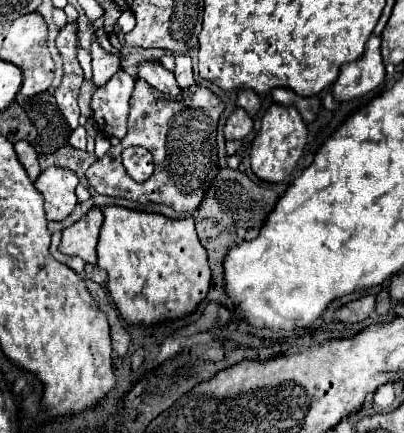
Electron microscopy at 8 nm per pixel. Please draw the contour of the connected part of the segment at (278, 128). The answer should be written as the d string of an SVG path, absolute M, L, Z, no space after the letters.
M273 104L265 112L265 116L261 120L261 128L253 138L253 144L251 144L251 170L261 180L283 182L291 174L291 170L295 168L297 160L301 158L305 144L307 144L307 126L305 126L299 110L295 106Z

